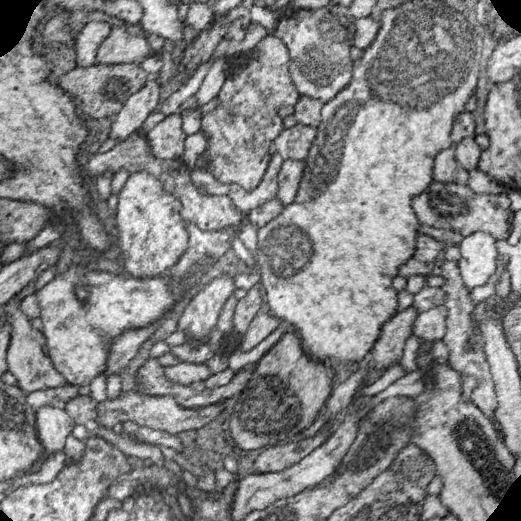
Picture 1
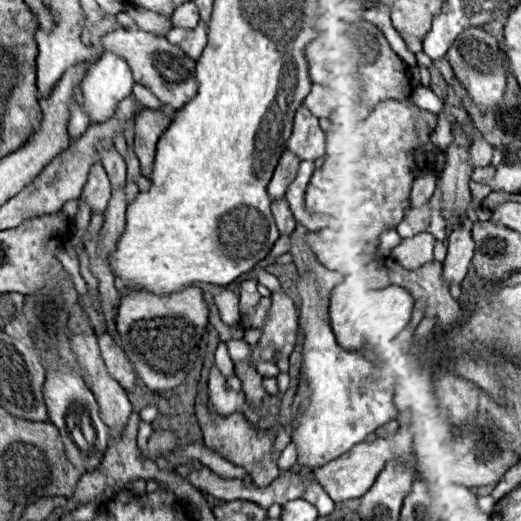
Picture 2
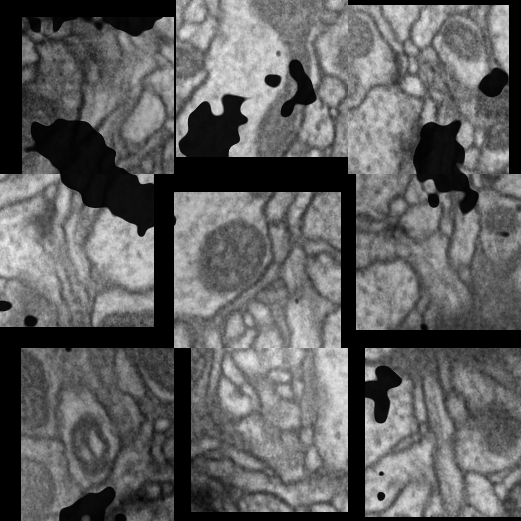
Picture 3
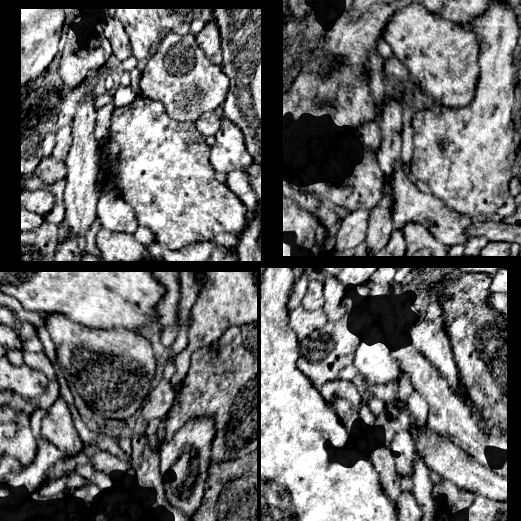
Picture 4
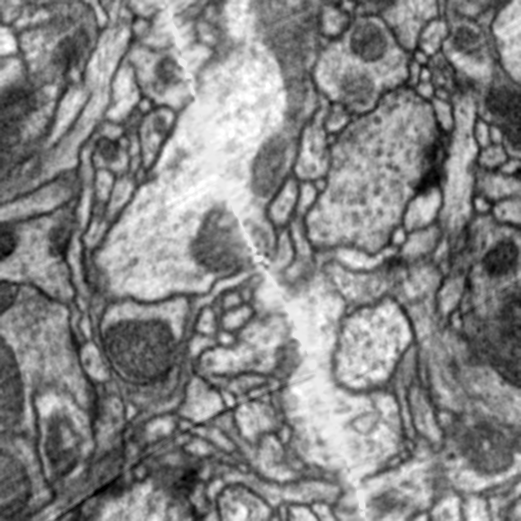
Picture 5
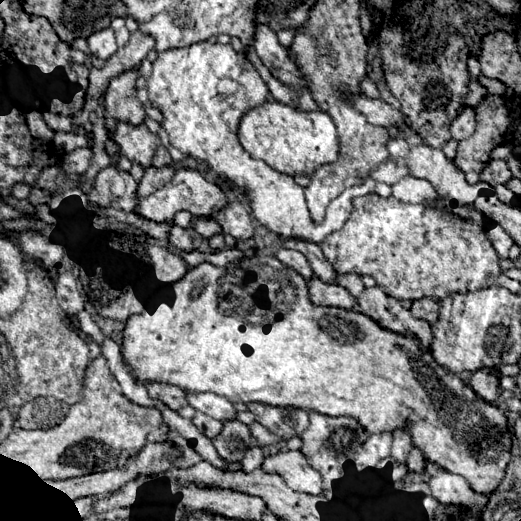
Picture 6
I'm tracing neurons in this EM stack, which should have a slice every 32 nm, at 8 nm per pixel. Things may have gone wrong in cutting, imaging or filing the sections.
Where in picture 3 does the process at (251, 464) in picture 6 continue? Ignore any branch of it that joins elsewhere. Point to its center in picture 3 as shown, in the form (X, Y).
(155, 142)

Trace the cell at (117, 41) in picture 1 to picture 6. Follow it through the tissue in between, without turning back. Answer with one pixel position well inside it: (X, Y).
(462, 126)

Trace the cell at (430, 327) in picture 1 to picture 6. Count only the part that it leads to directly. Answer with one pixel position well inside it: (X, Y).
(212, 428)

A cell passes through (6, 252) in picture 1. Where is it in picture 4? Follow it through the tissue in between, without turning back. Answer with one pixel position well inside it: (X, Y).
(370, 138)

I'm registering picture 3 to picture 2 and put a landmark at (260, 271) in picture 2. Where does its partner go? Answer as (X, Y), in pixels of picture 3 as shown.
(248, 299)

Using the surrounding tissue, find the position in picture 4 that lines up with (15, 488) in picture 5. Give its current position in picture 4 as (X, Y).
(227, 511)

